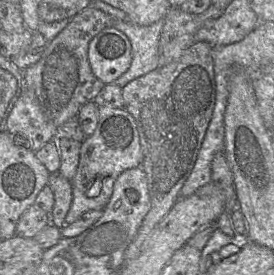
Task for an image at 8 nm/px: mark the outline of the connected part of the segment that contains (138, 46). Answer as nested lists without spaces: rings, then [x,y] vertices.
[[[121,20],[113,21],[112,27],[123,32],[131,43],[131,62],[128,69],[111,84],[120,87],[143,76],[159,66],[158,43],[164,20],[149,26],[140,26]]]

